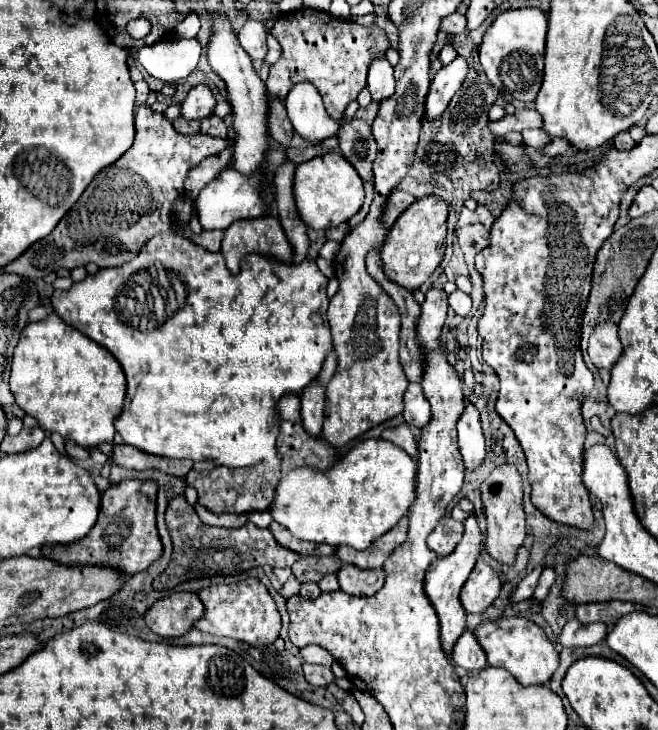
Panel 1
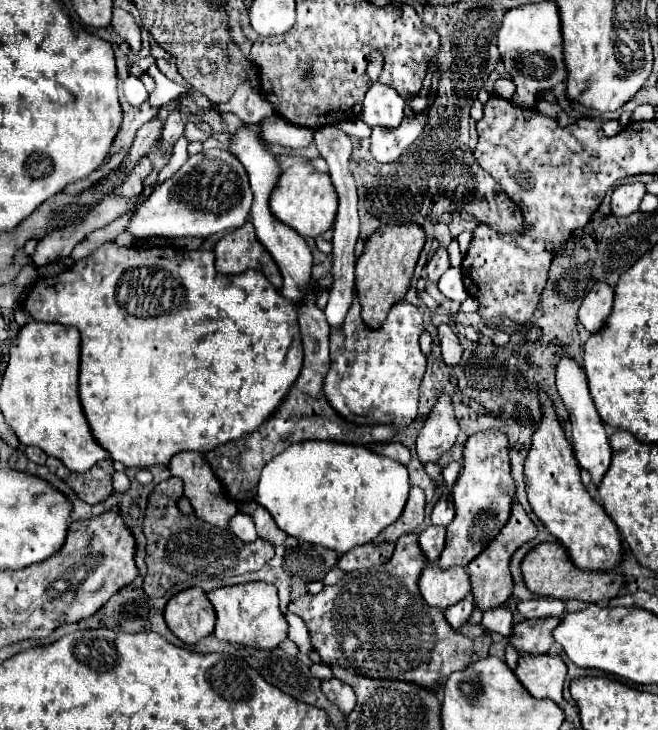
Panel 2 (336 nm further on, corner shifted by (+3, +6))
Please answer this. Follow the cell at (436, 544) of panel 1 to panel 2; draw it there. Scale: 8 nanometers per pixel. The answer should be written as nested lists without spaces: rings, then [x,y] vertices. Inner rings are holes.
[[[429,525],[425,531],[419,533],[419,547],[429,563],[437,561],[443,547],[445,547],[445,527]]]

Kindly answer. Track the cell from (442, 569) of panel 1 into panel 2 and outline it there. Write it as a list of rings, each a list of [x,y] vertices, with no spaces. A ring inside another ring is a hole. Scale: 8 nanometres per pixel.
[[[481,431],[471,435],[463,449],[461,477],[453,485],[451,499],[455,505],[455,519],[447,525],[447,543],[439,557],[439,567],[467,565],[475,559],[505,527],[515,499],[515,481],[509,463],[509,441],[503,431]]]

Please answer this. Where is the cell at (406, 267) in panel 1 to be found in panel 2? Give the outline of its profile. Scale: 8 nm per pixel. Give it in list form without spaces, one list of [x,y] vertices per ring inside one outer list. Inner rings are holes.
[[[385,225],[377,229],[365,243],[357,241],[355,247],[363,247],[355,265],[355,293],[361,303],[361,317],[369,329],[377,329],[387,319],[389,309],[401,301],[409,289],[413,269],[419,253],[425,245],[425,231],[419,225]]]

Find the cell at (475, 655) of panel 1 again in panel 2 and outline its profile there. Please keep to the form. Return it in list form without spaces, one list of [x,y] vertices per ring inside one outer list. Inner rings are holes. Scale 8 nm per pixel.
[[[461,599],[461,603],[455,603],[453,607],[445,609],[445,619],[453,629],[461,629],[467,623],[473,609],[475,609],[475,605],[471,599]]]

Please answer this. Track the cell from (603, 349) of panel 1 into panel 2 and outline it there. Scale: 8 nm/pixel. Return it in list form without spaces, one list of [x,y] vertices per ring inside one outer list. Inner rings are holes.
[[[595,283],[579,307],[579,321],[589,333],[599,331],[605,325],[607,315],[613,309],[613,287],[609,283]]]

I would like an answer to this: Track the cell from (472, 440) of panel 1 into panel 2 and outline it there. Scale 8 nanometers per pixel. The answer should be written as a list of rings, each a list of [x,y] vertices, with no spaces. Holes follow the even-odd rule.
[[[441,323],[437,327],[437,335],[439,335],[441,351],[443,351],[443,361],[447,365],[459,365],[461,363],[461,345],[459,345],[459,339],[453,333],[453,329],[447,323]]]

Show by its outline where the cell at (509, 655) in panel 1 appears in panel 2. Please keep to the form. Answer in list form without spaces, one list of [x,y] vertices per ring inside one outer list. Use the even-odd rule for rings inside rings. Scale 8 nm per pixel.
[[[551,655],[519,657],[515,675],[535,699],[551,699],[557,705],[563,703],[567,665],[563,663],[561,657]]]

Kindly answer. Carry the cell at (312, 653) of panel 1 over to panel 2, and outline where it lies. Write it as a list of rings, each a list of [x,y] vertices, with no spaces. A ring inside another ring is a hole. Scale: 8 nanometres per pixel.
[[[285,613],[285,617],[287,617],[287,623],[291,625],[291,629],[289,629],[289,639],[291,641],[295,641],[295,645],[299,647],[299,651],[301,653],[311,653],[313,651],[313,647],[311,647],[311,641],[309,641],[309,631],[307,631],[307,627],[305,627],[305,623],[295,615],[295,613]]]

